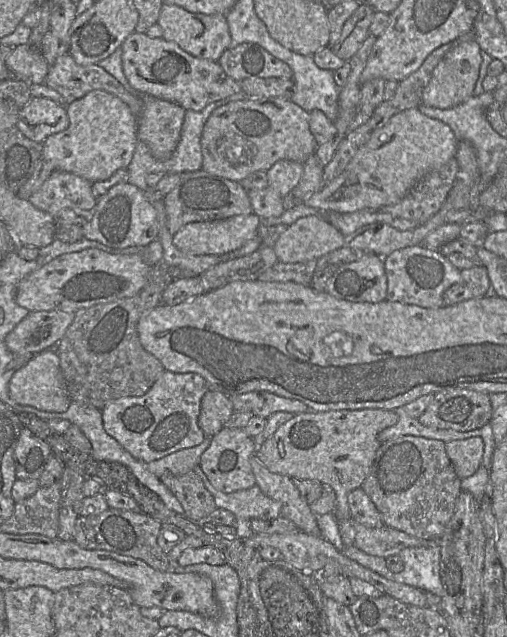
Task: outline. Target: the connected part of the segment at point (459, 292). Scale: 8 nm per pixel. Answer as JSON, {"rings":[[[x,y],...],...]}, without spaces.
{"rings":[[[476,263],[467,270],[460,270],[459,281],[443,293],[443,305],[455,305],[490,293],[491,282],[487,269],[483,265]]]}

